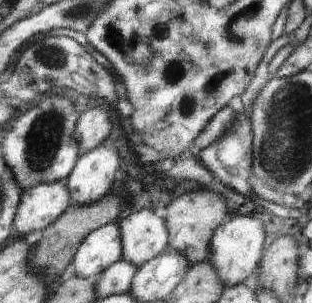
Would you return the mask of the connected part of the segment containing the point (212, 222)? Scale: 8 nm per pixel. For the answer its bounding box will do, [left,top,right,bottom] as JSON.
[167,191,230,265]

